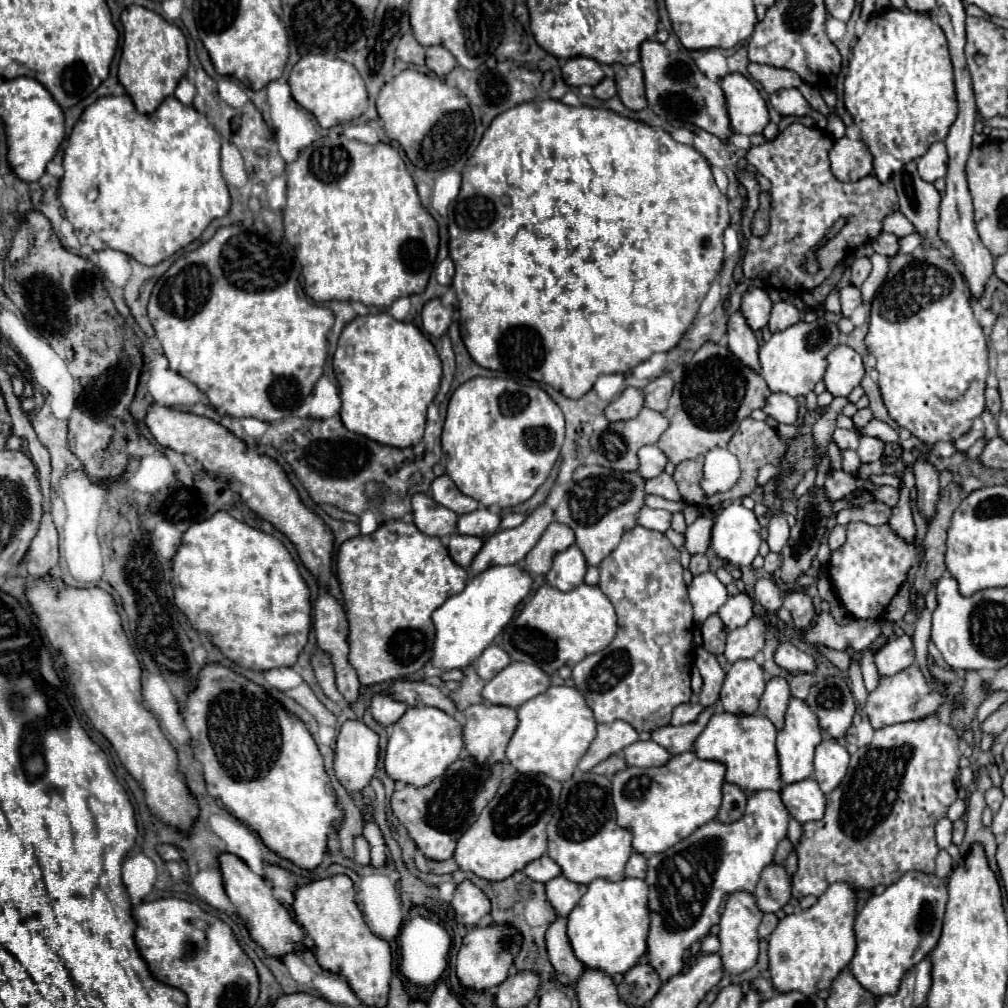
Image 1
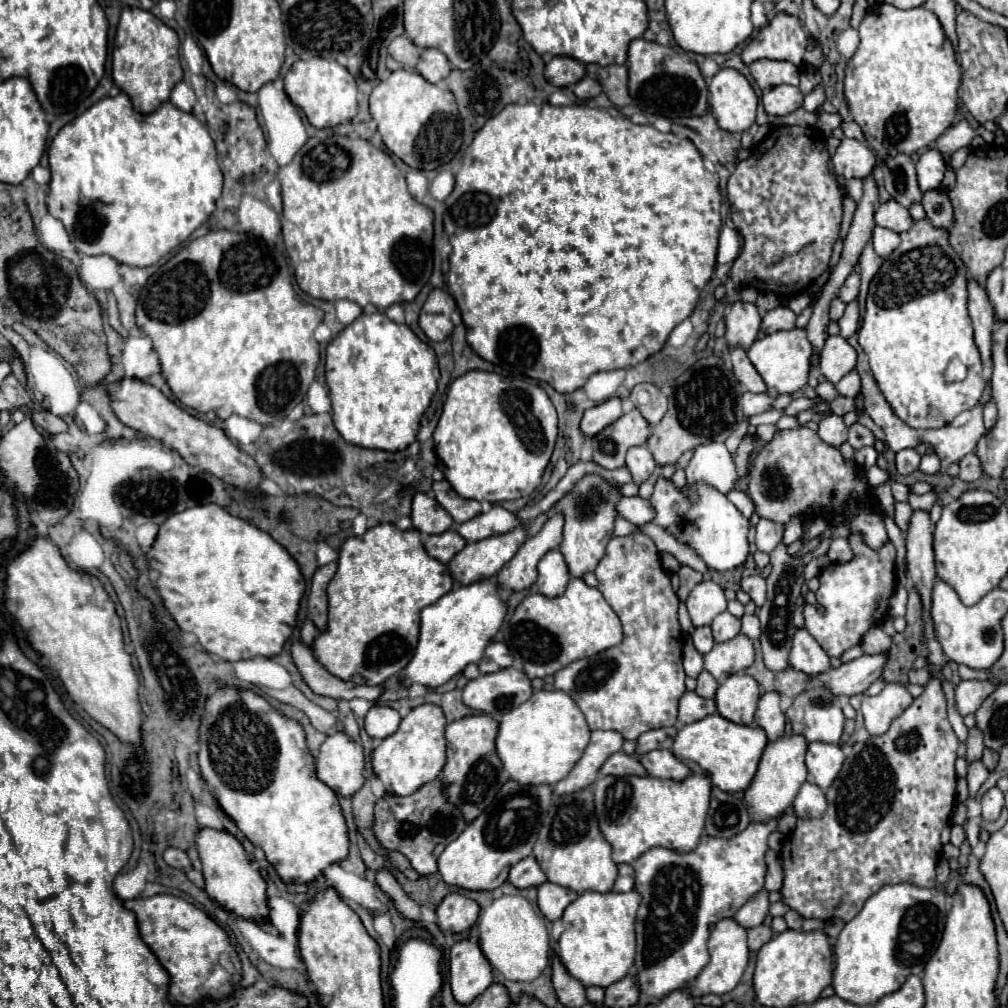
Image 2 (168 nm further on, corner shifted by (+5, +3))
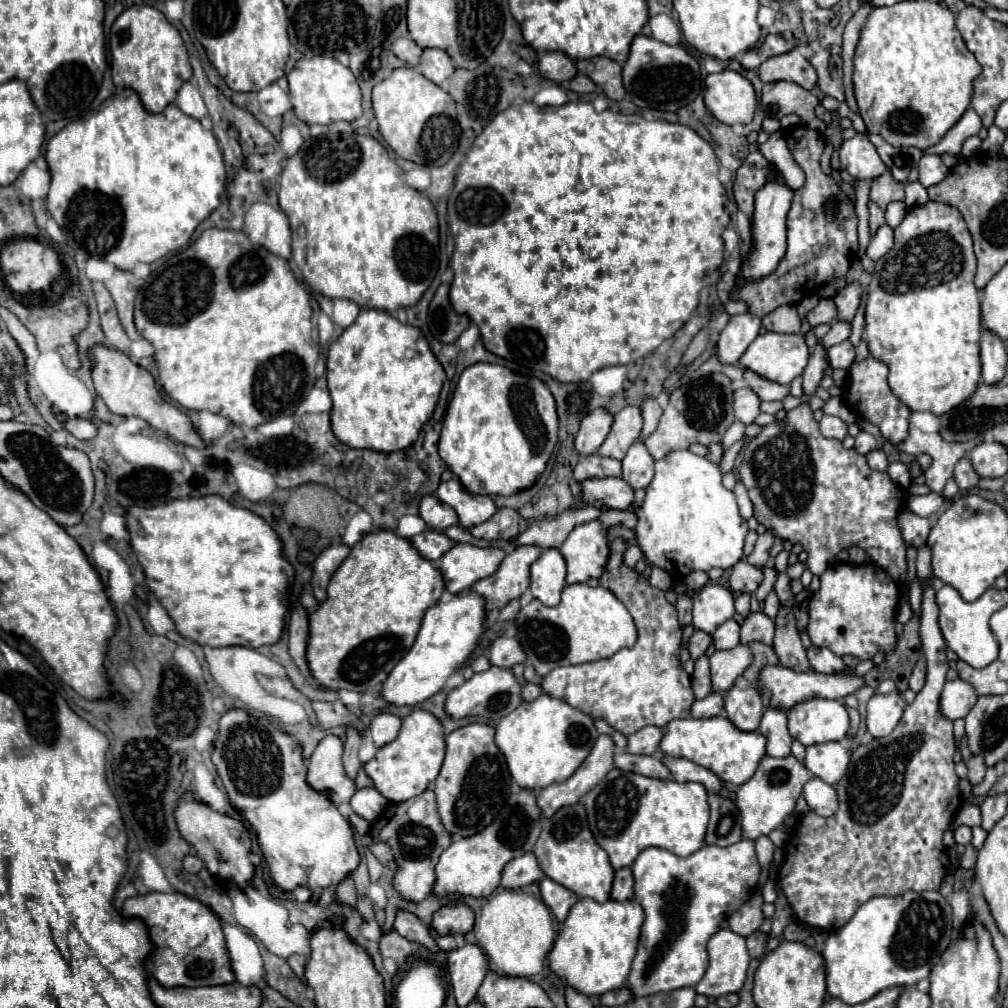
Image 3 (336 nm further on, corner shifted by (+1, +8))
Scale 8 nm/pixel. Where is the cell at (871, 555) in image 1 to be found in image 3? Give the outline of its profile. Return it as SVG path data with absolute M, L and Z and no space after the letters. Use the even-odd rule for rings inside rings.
M835 563L821 575L821 587L809 597L807 633L815 647L827 647L835 655L853 655L859 661L871 659L875 653L893 653L895 613L899 605L899 585L877 565Z

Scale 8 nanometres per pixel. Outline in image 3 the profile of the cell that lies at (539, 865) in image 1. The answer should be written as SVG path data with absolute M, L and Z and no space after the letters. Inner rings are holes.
M525 853L513 861L509 861L501 875L501 887L505 889L521 889L529 883L541 881L545 875L537 865L537 859L533 853Z

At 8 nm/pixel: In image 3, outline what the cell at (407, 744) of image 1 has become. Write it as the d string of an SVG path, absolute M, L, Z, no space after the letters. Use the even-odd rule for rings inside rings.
M415 709L411 711L401 725L401 731L395 741L383 745L375 759L363 765L365 773L371 777L375 789L393 803L403 803L415 795L421 795L435 779L445 757L445 735L439 719L429 711Z

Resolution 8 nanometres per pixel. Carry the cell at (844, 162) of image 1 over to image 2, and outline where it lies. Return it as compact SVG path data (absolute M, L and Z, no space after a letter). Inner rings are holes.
M843 138L831 158L835 174L839 174L847 180L849 178L867 178L871 174L871 170L875 168L875 162L877 162L877 158L871 152L871 148L857 140L851 140L851 138Z

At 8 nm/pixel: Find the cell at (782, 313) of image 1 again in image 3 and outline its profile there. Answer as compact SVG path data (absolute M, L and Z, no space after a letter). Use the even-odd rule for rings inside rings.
M783 305L763 317L763 327L775 333L799 333L801 317L795 305Z

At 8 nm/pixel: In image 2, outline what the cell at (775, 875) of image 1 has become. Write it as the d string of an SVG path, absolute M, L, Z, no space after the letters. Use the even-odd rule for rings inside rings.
M763 888L761 892L757 892L753 898L749 898L745 902L745 906L741 906L741 910L735 914L735 920L745 926L745 928L753 928L753 926L759 926L765 916L769 914L769 892Z

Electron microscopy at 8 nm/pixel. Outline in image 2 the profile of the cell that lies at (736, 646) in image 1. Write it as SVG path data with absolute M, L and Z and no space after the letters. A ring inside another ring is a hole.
M737 634L727 642L719 642L713 646L709 654L705 654L705 670L709 670L717 680L727 674L747 670L755 660L753 640L745 634Z

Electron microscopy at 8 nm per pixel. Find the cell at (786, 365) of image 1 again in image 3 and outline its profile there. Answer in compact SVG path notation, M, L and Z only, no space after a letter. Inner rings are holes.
M763 333L739 359L743 369L749 369L769 381L789 385L807 365L809 353L801 335Z

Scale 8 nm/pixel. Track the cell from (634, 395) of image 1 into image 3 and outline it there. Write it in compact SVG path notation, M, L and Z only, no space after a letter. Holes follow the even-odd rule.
M605 409L591 411L579 427L579 433L575 437L575 451L579 455L593 455L605 441L609 429L613 423L613 415L609 415Z

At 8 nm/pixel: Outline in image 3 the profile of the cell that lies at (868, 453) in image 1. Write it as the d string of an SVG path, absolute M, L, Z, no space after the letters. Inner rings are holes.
M877 449L867 455L867 463L875 471L887 471L887 467L889 467L889 461L887 461L885 453L883 451L877 451Z

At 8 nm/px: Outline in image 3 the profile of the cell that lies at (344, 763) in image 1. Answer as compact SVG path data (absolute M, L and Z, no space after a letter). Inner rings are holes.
M327 735L319 741L307 765L307 783L315 791L327 795L333 805L349 803L353 793L357 791L355 783L349 781L349 777L345 777L341 753L343 741L335 735Z

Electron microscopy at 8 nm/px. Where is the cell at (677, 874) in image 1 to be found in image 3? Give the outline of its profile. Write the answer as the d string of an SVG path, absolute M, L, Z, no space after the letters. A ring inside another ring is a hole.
M739 841L735 845L729 845L725 849L717 847L717 845L703 845L697 853L689 855L689 857L677 857L675 853L669 853L667 849L659 849L659 847L649 847L645 849L637 861L633 863L633 873L635 873L635 901L643 907L645 911L645 923L643 923L643 929L641 929L641 941L639 941L639 947L637 947L637 955L633 959L633 965L631 965L631 973L627 977L627 989L631 991L633 997L647 997L647 995L653 995L653 993L661 993L661 991L673 991L673 989L681 989L681 987L695 987L697 981L701 981L701 977L705 975L705 969L707 969L707 941L711 939L711 935L715 935L719 931L719 925L727 917L727 913L733 913L753 895L755 887L757 887L757 879L759 879L759 863L757 863L757 855L755 855L755 843L753 841Z

